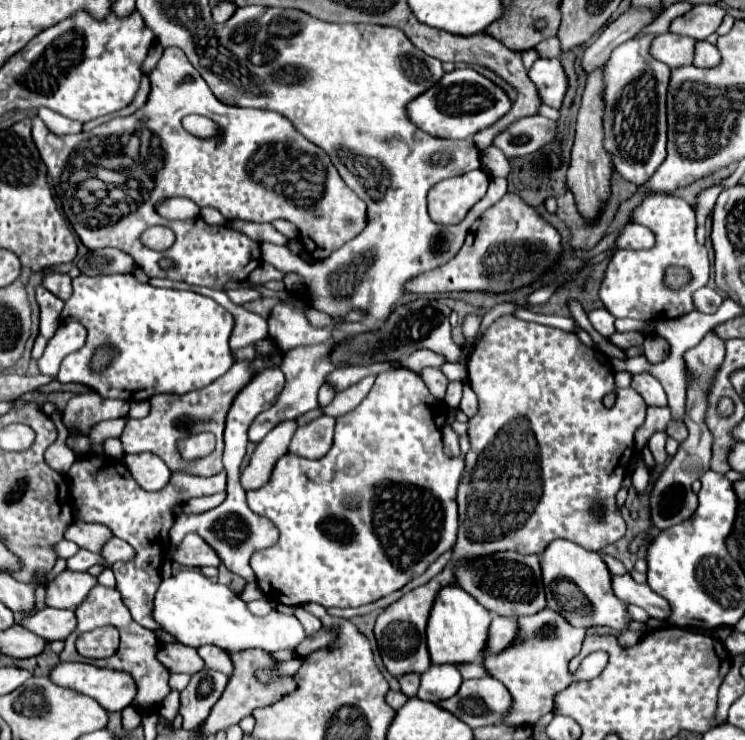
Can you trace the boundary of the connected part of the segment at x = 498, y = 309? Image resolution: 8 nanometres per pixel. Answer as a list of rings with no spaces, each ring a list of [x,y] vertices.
[[[501,303],[495,305],[492,309],[490,309],[490,311],[487,312],[485,316],[482,318],[482,322],[480,325],[480,332],[474,344],[478,344],[478,342],[480,342],[484,332],[486,331],[486,328],[488,328],[488,326],[490,326],[490,324],[492,324],[493,321],[495,321],[500,316],[513,314],[514,311],[518,308],[523,308],[523,307],[512,303]]]

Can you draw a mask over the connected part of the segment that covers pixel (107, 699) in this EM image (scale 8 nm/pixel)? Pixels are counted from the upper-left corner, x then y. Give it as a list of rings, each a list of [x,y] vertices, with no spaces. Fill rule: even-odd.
[[[60,662],[52,668],[50,680],[56,682],[56,686],[92,696],[108,712],[120,712],[130,706],[136,696],[134,680],[128,674],[80,662]]]

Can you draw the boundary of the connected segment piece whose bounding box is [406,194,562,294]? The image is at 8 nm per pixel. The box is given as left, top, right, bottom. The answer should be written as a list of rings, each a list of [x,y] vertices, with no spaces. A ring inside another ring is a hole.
[[[506,194],[472,224],[464,246],[448,264],[410,280],[406,290],[414,294],[444,294],[454,290],[516,290],[532,280],[538,280],[550,264],[556,262],[560,250],[560,234],[556,228],[544,222],[532,206],[520,200],[520,196]]]

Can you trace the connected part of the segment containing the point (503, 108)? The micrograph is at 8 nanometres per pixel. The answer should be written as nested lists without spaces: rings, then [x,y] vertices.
[[[462,68],[444,74],[440,82],[436,82],[436,86],[416,96],[414,102],[408,104],[408,120],[436,138],[464,140],[468,136],[474,136],[482,128],[494,124],[508,110],[510,110],[510,100],[502,88],[494,86],[488,78],[480,76],[476,70]]]

